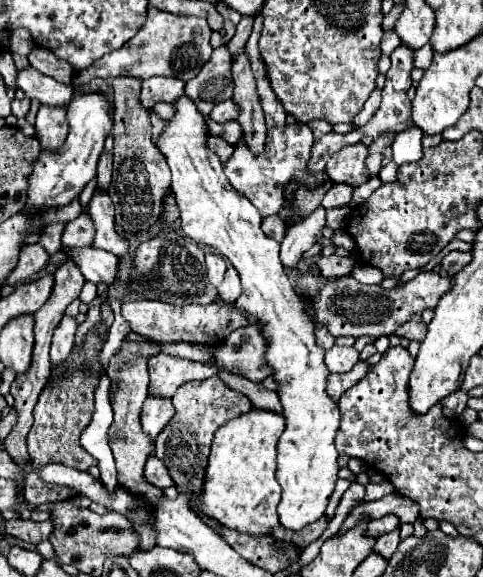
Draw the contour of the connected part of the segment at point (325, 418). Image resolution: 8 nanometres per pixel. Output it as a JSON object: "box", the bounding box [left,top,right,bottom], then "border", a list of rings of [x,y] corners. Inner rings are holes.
{"box":[158,94,340,530],"border":[[[182,94],[174,104],[174,116],[166,122],[160,138],[158,138],[158,148],[164,154],[170,170],[172,170],[172,192],[176,198],[176,204],[180,208],[180,220],[182,220],[182,230],[188,238],[192,238],[198,244],[208,244],[212,248],[216,248],[222,256],[226,256],[232,266],[238,270],[240,280],[242,280],[242,294],[236,300],[236,308],[240,308],[244,314],[252,316],[256,320],[256,324],[260,326],[260,332],[266,340],[266,362],[272,368],[272,378],[278,384],[278,398],[282,404],[282,414],[286,418],[286,430],[282,432],[280,440],[278,440],[278,484],[282,486],[282,500],[278,504],[278,516],[280,516],[280,524],[290,528],[290,530],[300,530],[306,524],[316,522],[328,506],[328,500],[334,492],[334,484],[338,480],[338,452],[334,448],[334,440],[340,428],[340,412],[338,412],[338,404],[328,396],[326,388],[328,388],[328,368],[324,364],[324,354],[326,350],[322,346],[318,346],[316,342],[316,324],[312,322],[312,318],[308,316],[308,312],[304,310],[304,300],[302,296],[294,290],[294,286],[290,284],[288,276],[284,274],[284,266],[280,262],[278,250],[280,244],[272,238],[268,238],[262,228],[260,228],[260,214],[258,210],[248,202],[246,196],[242,196],[240,192],[236,192],[228,178],[222,172],[222,162],[220,158],[216,158],[216,152],[210,150],[206,146],[208,142],[208,126],[206,126],[206,116],[200,114],[200,110],[196,110],[196,104]]]}

